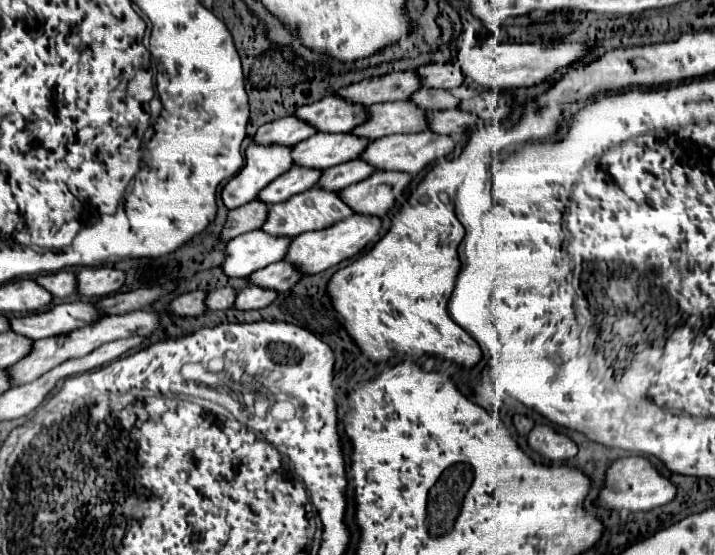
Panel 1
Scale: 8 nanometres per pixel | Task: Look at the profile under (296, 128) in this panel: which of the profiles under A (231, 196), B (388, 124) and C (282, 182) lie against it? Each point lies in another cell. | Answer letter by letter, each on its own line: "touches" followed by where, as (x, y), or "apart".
A: touches (271, 145)
B: apart
C: apart

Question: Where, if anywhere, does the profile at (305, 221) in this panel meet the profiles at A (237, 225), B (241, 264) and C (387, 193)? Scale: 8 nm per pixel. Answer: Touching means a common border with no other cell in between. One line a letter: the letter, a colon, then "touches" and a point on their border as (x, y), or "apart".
A: touches (265, 219)
B: touches (273, 235)
C: touches (345, 202)

